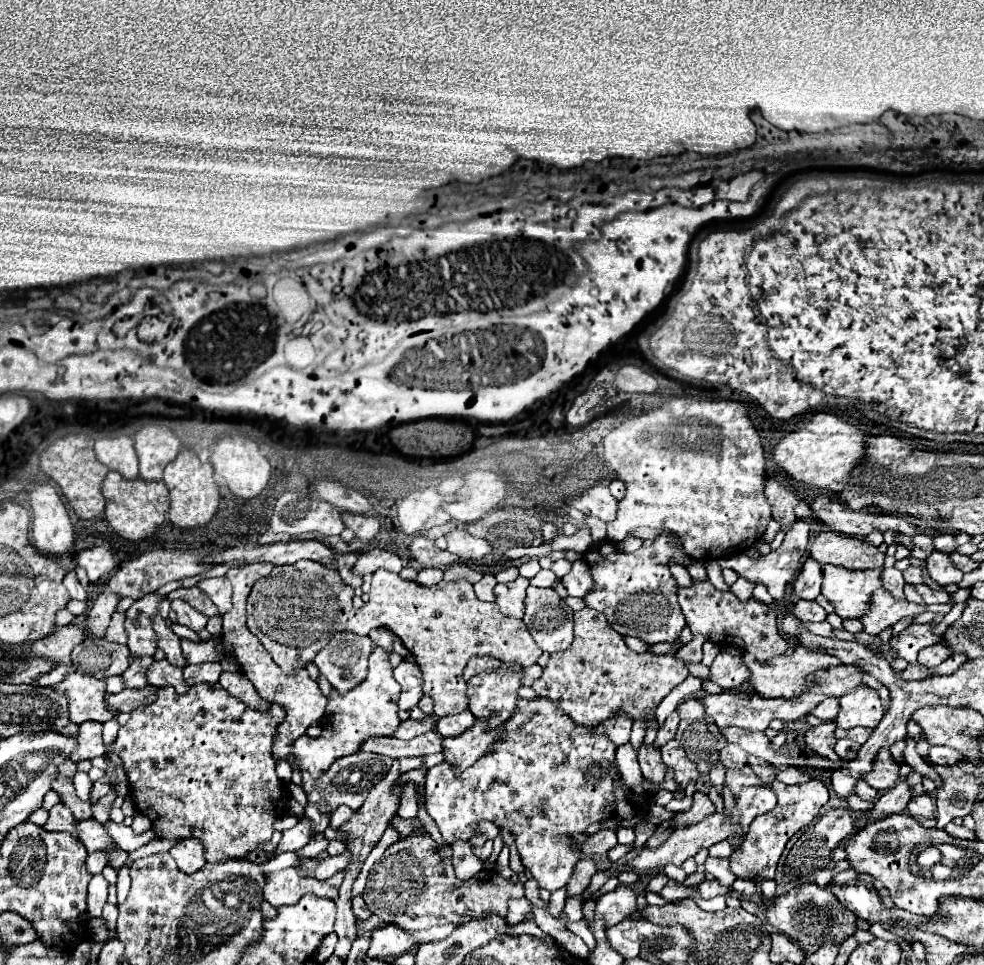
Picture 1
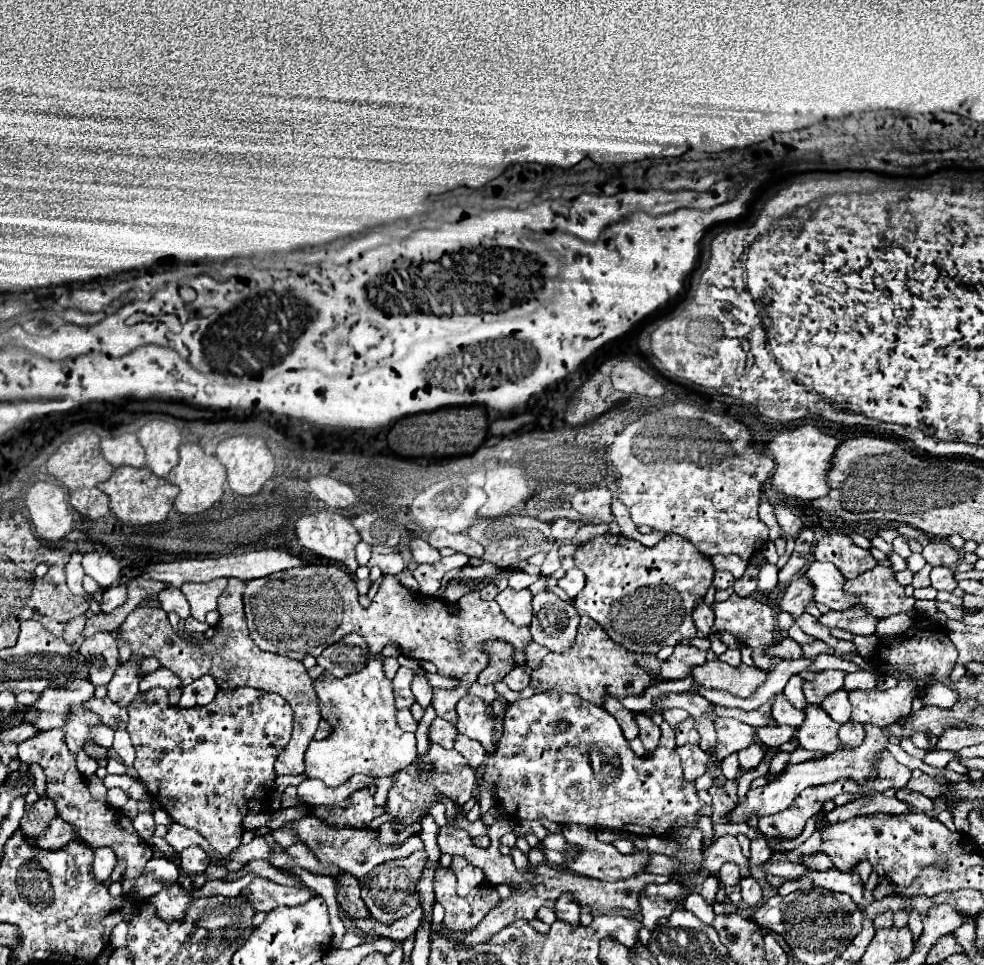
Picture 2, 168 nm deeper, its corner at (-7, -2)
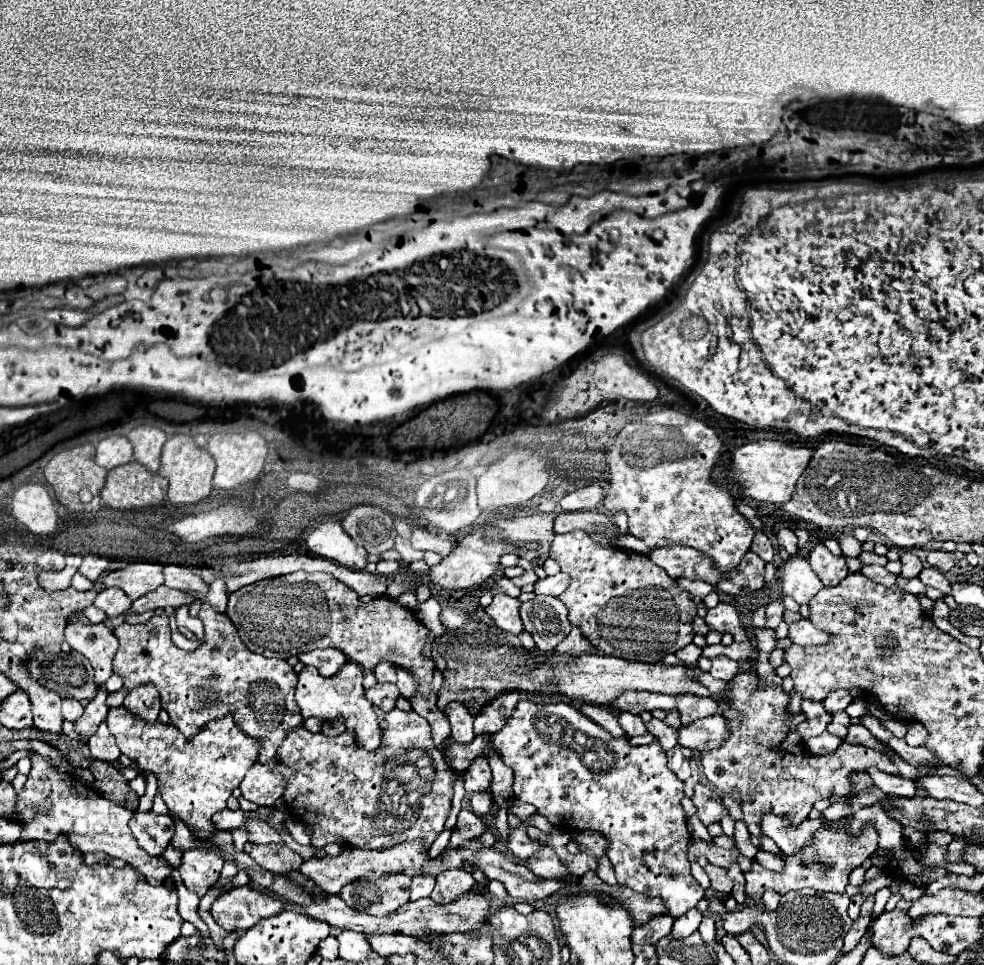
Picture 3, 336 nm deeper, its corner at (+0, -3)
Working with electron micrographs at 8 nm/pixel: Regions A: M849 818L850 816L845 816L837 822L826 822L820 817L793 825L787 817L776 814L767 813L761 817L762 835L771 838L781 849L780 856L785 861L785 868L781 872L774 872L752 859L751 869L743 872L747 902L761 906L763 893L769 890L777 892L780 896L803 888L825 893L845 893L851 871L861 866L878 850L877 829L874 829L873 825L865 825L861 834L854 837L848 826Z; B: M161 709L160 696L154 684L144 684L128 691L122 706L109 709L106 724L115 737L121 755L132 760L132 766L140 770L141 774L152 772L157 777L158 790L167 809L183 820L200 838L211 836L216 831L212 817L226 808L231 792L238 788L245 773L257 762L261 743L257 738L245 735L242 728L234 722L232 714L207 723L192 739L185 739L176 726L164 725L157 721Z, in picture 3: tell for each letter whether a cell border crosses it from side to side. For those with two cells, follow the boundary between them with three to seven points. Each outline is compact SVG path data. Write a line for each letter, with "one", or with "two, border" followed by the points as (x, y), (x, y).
A: two, border (827, 823), (812, 836), (812, 839), (804, 848), (790, 854), (781, 853)
B: two, border (122, 706), (138, 718), (149, 722), (156, 721)

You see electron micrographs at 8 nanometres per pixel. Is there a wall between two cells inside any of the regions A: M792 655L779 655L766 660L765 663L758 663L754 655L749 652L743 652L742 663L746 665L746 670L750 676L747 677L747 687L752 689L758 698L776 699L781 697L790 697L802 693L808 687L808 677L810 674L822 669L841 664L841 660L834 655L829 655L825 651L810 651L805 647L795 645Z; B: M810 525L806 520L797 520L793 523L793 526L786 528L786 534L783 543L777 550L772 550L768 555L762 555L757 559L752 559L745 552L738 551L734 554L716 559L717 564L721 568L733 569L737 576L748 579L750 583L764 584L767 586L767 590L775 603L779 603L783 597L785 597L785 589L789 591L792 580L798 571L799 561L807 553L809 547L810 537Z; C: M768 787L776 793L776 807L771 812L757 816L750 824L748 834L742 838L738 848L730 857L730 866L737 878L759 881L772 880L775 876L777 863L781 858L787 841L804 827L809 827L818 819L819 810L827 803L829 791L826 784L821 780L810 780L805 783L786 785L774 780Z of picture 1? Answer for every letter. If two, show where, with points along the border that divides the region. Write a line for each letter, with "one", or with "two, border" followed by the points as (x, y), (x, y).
A: one
B: one
C: one

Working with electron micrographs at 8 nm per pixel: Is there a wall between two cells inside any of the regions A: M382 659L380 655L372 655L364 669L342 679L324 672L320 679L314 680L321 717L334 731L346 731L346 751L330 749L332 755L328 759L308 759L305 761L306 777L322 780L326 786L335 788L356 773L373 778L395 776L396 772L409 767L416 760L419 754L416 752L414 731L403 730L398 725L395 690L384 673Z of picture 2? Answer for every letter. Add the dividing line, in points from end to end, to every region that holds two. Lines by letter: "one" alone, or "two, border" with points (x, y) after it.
A: one

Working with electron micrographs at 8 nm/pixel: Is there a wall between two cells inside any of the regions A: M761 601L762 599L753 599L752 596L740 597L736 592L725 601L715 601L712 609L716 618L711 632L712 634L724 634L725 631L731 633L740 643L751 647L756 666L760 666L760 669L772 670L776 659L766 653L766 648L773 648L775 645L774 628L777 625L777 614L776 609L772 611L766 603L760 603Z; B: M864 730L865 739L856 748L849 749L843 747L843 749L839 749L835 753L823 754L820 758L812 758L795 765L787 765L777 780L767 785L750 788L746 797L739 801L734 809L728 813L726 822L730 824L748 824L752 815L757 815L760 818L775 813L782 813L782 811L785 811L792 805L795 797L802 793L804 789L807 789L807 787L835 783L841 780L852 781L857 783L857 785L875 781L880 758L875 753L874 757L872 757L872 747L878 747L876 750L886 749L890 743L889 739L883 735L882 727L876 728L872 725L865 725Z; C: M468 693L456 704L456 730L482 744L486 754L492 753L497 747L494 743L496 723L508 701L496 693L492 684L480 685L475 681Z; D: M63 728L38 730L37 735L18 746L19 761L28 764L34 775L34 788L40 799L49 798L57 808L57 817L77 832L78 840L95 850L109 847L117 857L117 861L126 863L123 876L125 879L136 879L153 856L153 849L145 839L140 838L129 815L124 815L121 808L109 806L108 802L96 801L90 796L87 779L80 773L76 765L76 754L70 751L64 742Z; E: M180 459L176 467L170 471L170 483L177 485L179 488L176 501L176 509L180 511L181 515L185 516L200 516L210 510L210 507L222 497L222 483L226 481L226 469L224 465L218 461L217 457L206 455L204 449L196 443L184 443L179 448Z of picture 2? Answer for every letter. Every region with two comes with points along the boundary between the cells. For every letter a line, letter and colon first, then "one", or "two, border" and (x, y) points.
A: one
B: one
C: two, border (469, 695), (475, 694), (487, 704), (492, 702), (498, 695)
D: two, border (28, 764), (35, 762), (42, 769), (45, 774), (46, 783), (44, 792), (48, 797)
E: one

